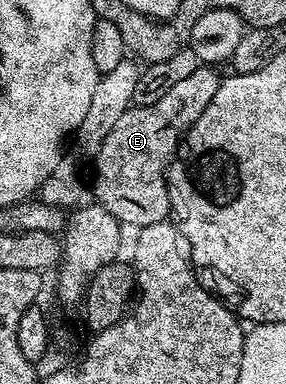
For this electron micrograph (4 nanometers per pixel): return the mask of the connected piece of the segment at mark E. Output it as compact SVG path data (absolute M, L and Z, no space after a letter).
M201 65L186 77L186 81L178 81L174 89L170 89L154 105L138 107L132 105L128 111L122 113L114 124L114 129L102 141L100 151L94 156L96 163L96 199L99 206L105 207L121 225L139 229L146 225L163 223L169 218L168 210L168 165L177 154L182 140L187 136L189 129L198 121L198 117L214 101L214 93L218 93L221 76L215 75L213 68Z

